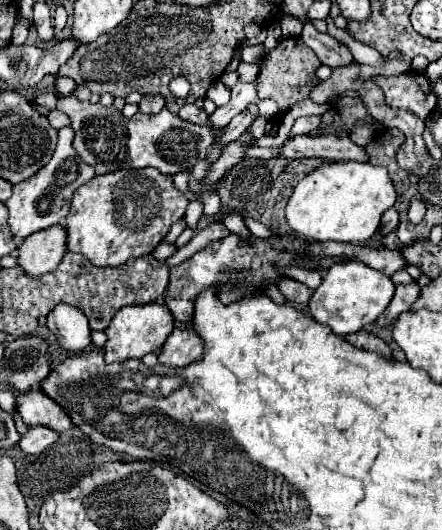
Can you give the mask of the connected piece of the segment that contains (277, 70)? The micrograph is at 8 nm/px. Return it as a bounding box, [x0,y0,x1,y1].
[258,39,320,111]

